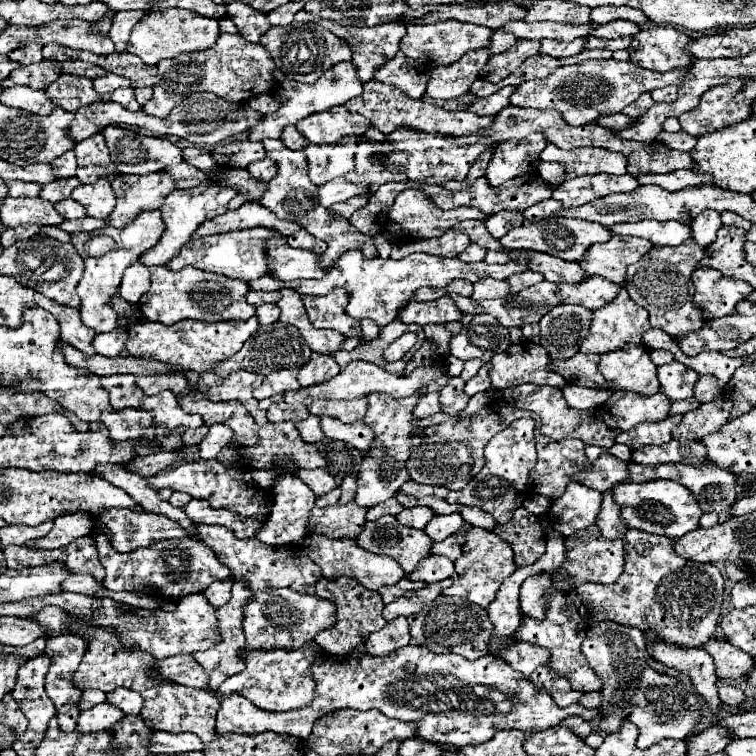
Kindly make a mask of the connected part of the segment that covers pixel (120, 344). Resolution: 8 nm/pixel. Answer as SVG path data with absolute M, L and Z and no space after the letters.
M114 329L110 333L98 333L94 337L94 349L100 355L114 357L114 355L124 351L126 339L128 339L128 331L126 329Z

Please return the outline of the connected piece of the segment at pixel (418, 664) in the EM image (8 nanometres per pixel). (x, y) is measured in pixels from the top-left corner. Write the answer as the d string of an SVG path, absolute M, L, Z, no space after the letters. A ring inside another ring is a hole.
M406 645L386 657L358 657L350 653L346 657L318 661L314 663L314 681L314 703L310 703L310 707L286 711L282 715L254 707L238 693L224 697L214 689L206 689L220 701L216 729L220 733L274 731L278 735L306 739L312 733L314 723L326 713L346 707L360 711L378 709L386 717L414 721L418 725L416 737L420 739L464 747L490 741L494 733L502 729L522 729L536 733L558 725L570 715L580 715L586 721L602 717L602 709L586 709L580 703L560 709L550 699L550 695L546 695L546 691L536 691L528 679L522 679L518 671L510 671L510 665L496 655L484 655L476 661L468 661L460 655L436 655L426 647ZM506 699L512 699L512 707L500 707L500 703Z

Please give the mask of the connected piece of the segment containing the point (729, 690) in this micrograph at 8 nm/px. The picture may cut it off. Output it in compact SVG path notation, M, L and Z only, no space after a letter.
M718 681L718 693L720 693L720 699L726 703L726 705L742 705L746 701L746 695L742 689L738 687L728 687L724 683Z

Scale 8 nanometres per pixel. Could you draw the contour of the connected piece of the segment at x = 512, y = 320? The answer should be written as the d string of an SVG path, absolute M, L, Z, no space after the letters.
M542 281L538 285L532 285L528 289L522 289L520 293L502 297L502 299L482 299L482 301L474 301L470 297L462 297L456 293L448 293L448 297L456 303L456 307L462 313L488 313L492 317L498 319L500 325L504 327L522 327L526 323L538 323L542 315L546 315L546 311L550 311L552 307L556 307L558 303L562 303L562 297L558 295L558 285L550 283L550 281Z

